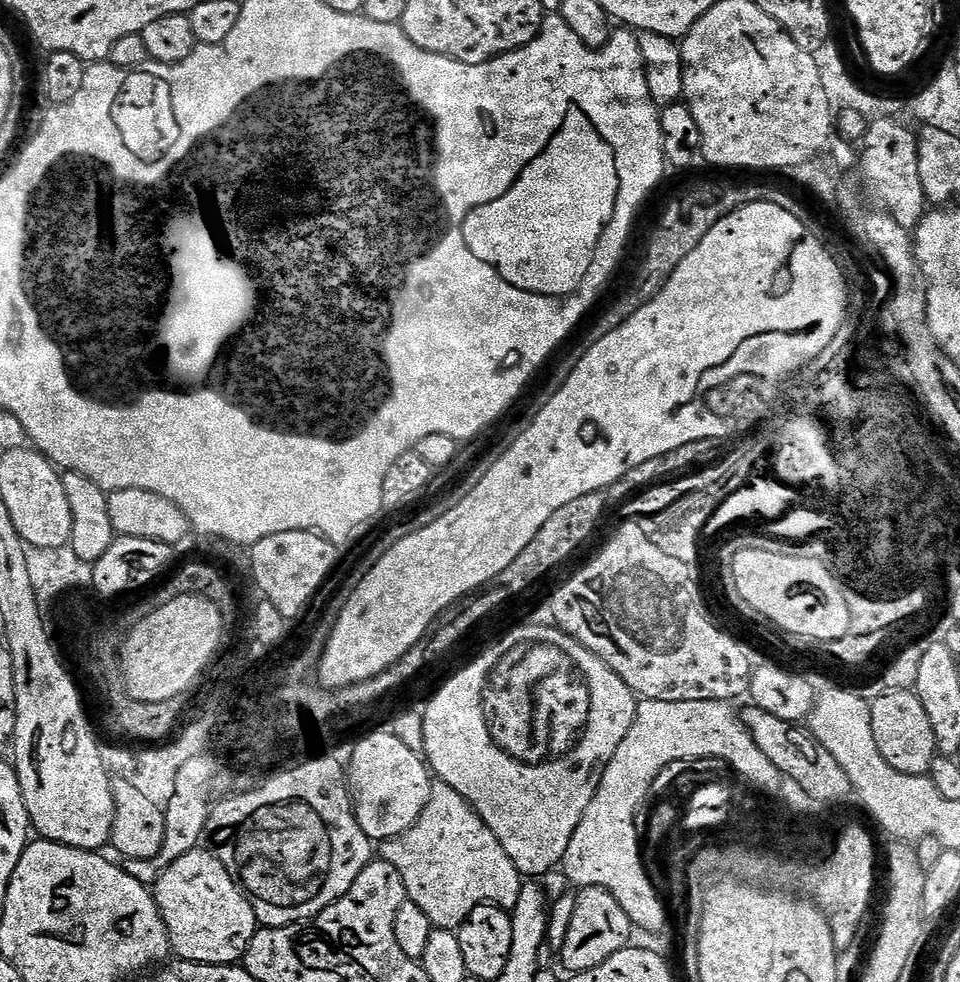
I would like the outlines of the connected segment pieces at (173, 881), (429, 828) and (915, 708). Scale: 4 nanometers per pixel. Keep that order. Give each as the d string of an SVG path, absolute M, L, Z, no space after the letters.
M198 846L192 852L182 854L178 862L174 862L156 877L154 895L172 943L172 952L179 959L189 960L195 964L227 964L229 966L239 965L243 961L258 927L258 921L252 909L253 901L240 887L236 877L228 873L226 866L222 866L222 862L218 862L218 858L214 858L212 852Z
M433 783L432 793L418 822L414 822L410 830L393 840L383 841L378 852L383 860L390 862L390 866L398 870L398 874L402 874L405 897L413 900L418 910L422 910L422 914L430 918L433 928L458 930L478 906L495 904L498 908L511 910L518 902L522 877L510 854L502 850L502 842L498 842L490 826L486 826L486 822L473 810L470 802L466 802L466 798L458 794L458 790L445 784Z
M886 691L869 705L871 710L871 730L874 731L874 742L879 753L894 770L911 776L925 775L932 767L933 758L937 755L934 728L927 717L926 708L915 691Z

